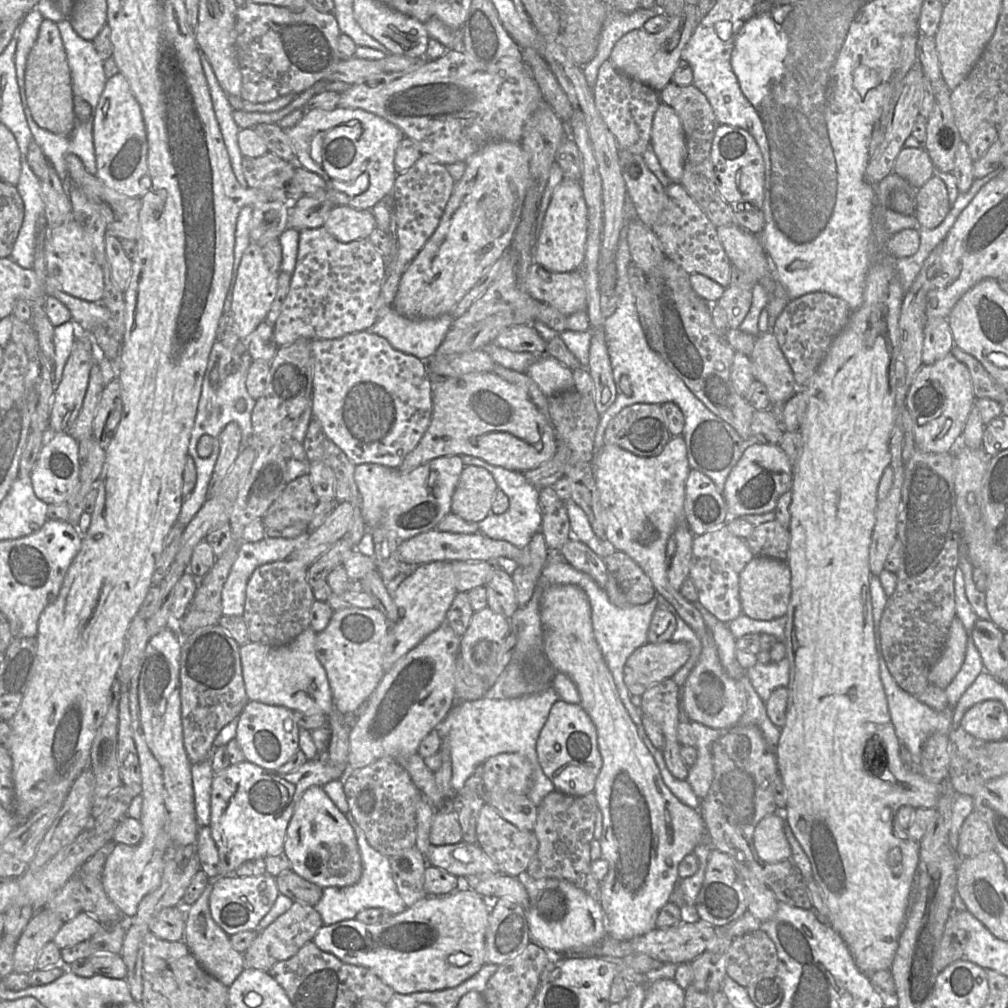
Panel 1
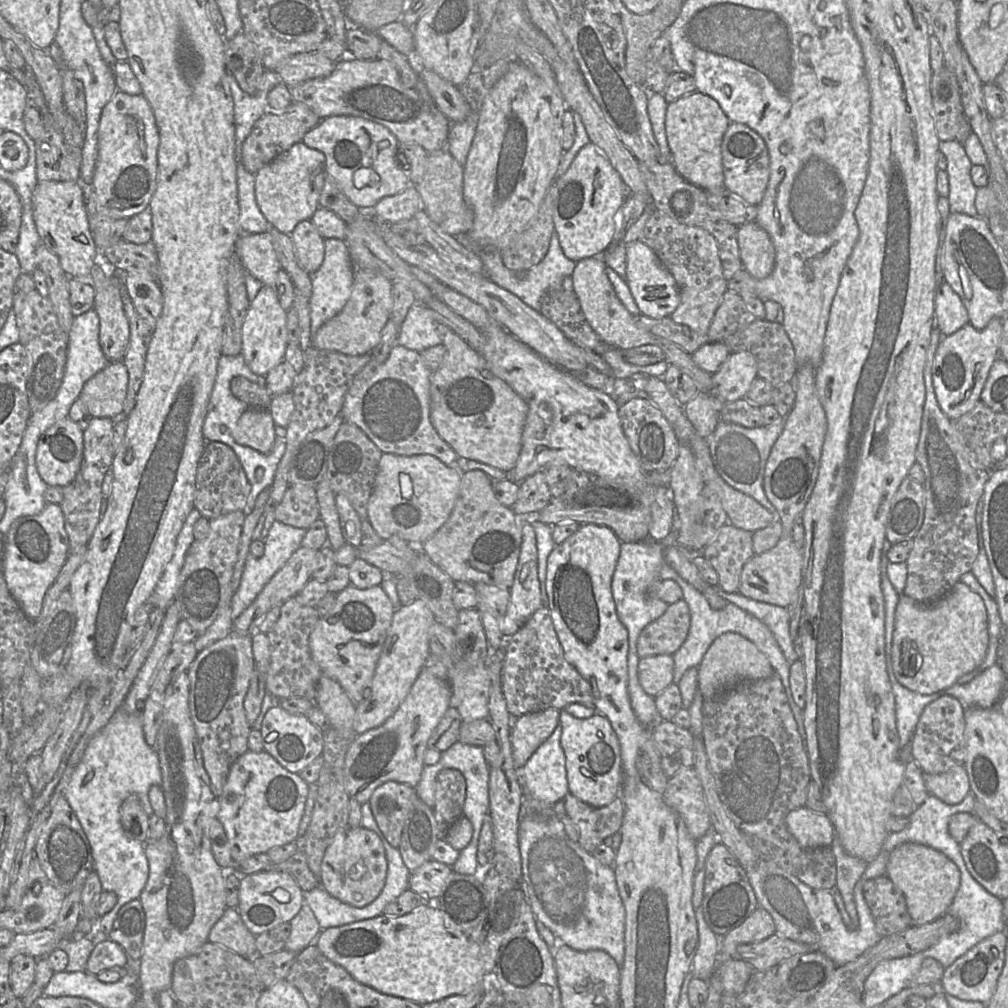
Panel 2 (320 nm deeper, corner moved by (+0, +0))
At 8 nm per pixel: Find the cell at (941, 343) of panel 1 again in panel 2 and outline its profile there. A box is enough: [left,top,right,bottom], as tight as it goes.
[935,281,969,336]

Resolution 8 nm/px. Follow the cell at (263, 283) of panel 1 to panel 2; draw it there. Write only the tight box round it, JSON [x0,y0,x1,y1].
[242,285,289,376]

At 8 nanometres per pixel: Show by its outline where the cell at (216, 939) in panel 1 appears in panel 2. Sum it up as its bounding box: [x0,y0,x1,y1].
[217,751,309,863]

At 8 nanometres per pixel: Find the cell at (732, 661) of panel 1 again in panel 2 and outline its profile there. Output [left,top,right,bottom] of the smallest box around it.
[660,564,793,698]

